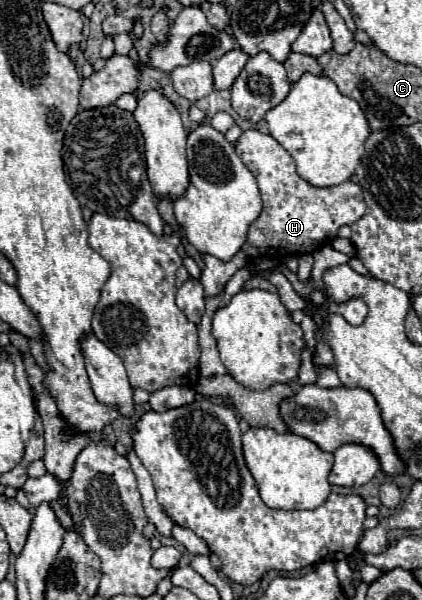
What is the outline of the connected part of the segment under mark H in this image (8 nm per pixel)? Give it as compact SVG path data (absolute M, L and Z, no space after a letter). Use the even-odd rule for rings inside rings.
M257 128L245 130L241 134L235 144L235 152L257 178L263 198L263 210L259 218L251 224L245 246L229 262L221 262L215 256L203 256L205 270L201 272L201 282L205 286L205 296L219 296L229 278L239 268L243 268L247 260L259 258L263 254L279 260L279 246L281 258L311 254L321 246L333 242L337 238L337 230L343 224L353 224L365 214L363 192L357 182L347 180L329 188L311 186L297 174L295 160L289 156L289 152L275 138L271 138L269 134L261 134Z

